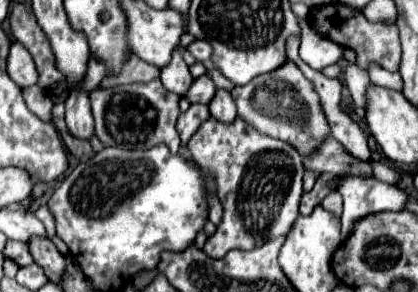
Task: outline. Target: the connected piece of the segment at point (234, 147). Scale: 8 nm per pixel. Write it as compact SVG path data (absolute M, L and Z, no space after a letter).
M210 117L188 141L188 149L192 159L216 179L218 199L224 207L220 227L204 245L206 255L222 259L232 249L252 251L264 241L290 231L298 217L304 175L302 157L292 145L260 135L244 119L224 125Z

